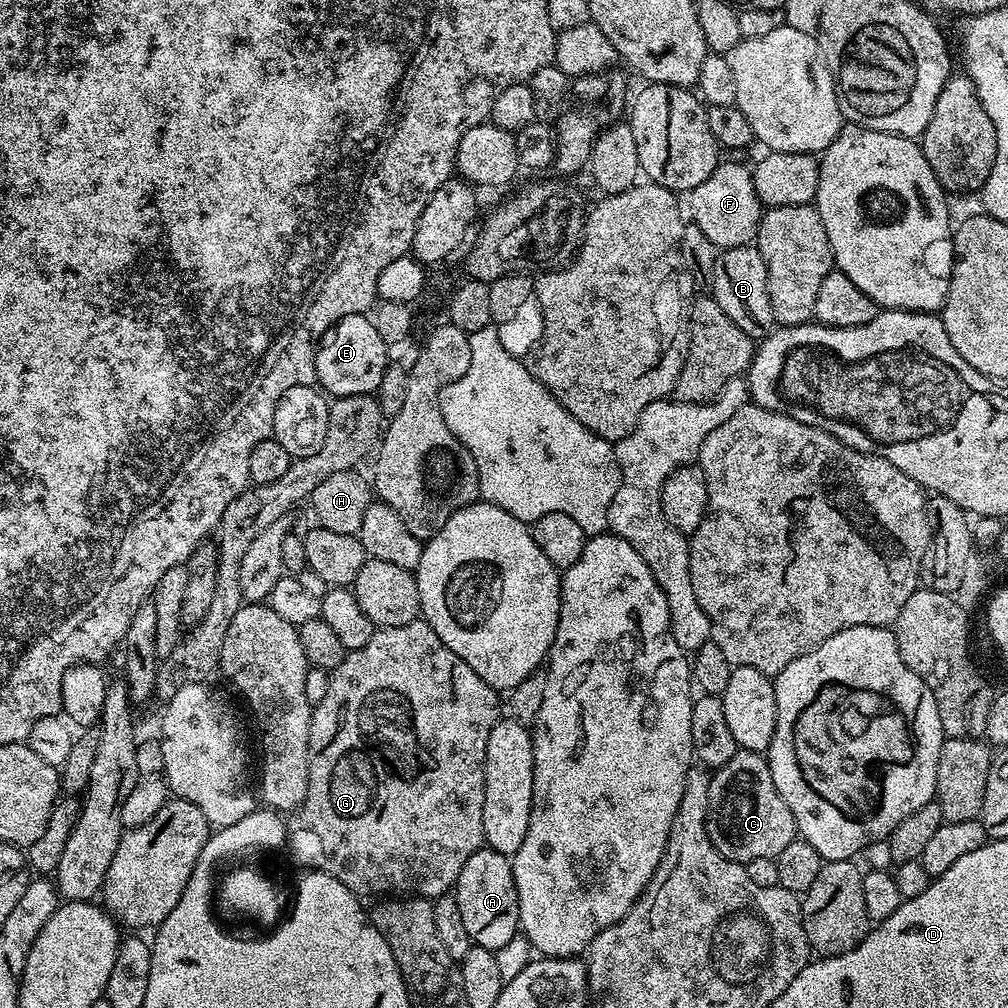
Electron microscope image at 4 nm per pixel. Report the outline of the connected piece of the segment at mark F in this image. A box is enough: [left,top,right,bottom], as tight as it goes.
[686,163,762,250]

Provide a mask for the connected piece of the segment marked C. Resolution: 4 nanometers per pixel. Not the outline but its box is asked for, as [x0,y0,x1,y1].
[708,750,797,862]

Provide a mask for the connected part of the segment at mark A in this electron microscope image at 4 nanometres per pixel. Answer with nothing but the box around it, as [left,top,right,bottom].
[454,846,518,953]

